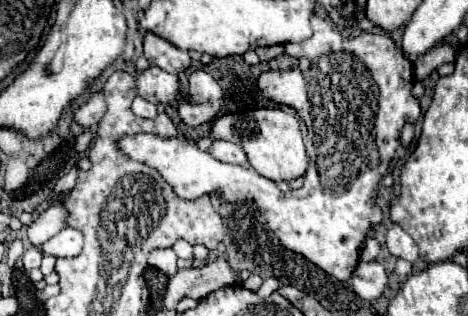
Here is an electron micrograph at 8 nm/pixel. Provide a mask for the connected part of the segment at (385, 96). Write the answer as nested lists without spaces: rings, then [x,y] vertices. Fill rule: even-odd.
[[[312,16],[312,38],[300,44],[284,44],[284,52],[288,56],[298,58],[298,66],[294,70],[268,70],[262,72],[258,78],[260,92],[276,102],[292,106],[300,118],[306,122],[308,138],[306,150],[310,158],[310,166],[306,172],[306,182],[300,190],[282,192],[276,182],[260,176],[250,166],[234,166],[216,160],[210,152],[202,152],[198,142],[186,136],[162,138],[156,134],[134,134],[122,136],[118,140],[118,150],[132,160],[138,160],[154,170],[172,186],[172,190],[184,200],[196,200],[198,196],[212,196],[216,194],[220,200],[228,202],[232,208],[242,208],[242,204],[254,202],[258,210],[268,222],[268,228],[280,238],[280,244],[292,252],[302,254],[312,264],[322,268],[326,274],[348,280],[358,266],[360,260],[360,246],[366,240],[366,232],[370,222],[380,224],[382,212],[378,206],[370,206],[368,198],[370,192],[376,188],[380,178],[386,174],[388,164],[400,144],[400,130],[404,122],[416,122],[420,118],[420,102],[416,102],[410,94],[414,84],[413,63],[406,58],[404,52],[396,46],[396,42],[386,34],[372,34],[362,32],[354,38],[342,36],[332,22]]]

